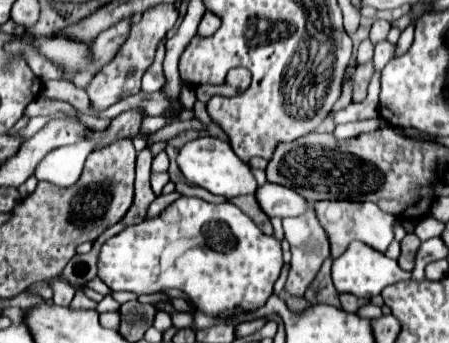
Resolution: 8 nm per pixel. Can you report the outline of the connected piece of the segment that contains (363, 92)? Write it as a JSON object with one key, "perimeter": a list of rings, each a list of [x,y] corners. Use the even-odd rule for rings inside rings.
{"perimeter":[[[367,62],[367,64],[361,64],[357,66],[355,70],[355,76],[353,76],[353,102],[363,102],[365,96],[367,96],[367,86],[373,78],[373,62]]]}

